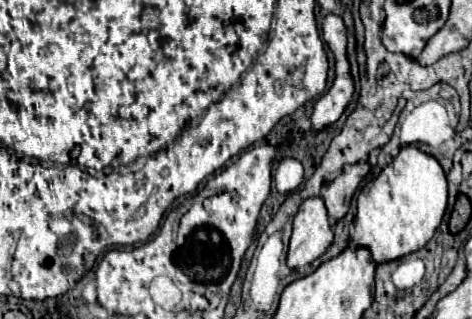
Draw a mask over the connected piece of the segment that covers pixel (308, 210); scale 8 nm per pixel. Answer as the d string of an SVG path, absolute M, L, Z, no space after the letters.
M309 197L301 203L293 219L293 235L287 251L291 269L305 267L321 257L333 243L333 229L321 197Z

